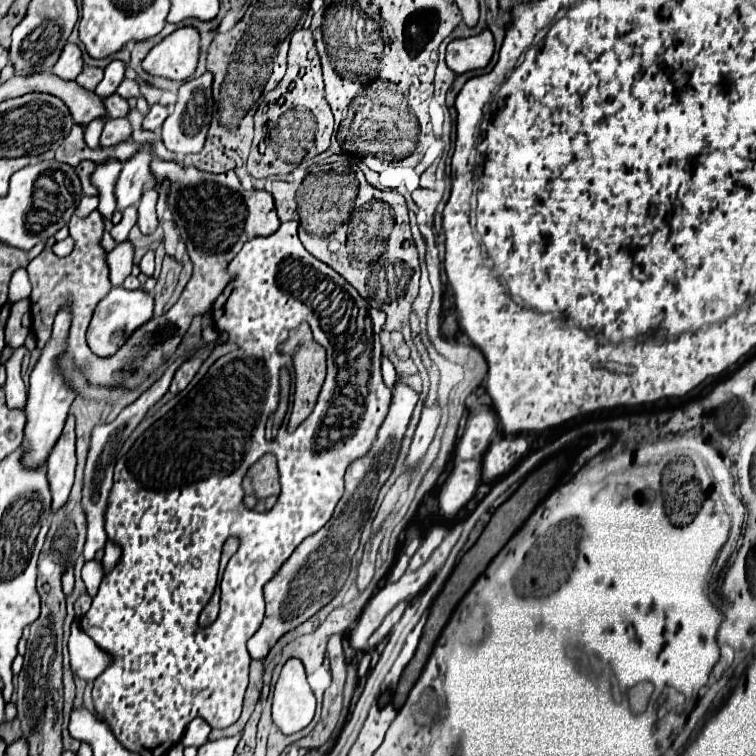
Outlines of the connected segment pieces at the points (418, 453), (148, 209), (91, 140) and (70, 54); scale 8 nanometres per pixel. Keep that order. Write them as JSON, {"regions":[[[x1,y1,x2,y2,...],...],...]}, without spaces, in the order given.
{"regions":[[[424,407,420,423,418,423,414,439,412,439,412,445,410,445,406,465,416,465,424,457,428,445,432,443,434,431,436,431,436,427,440,423,440,415,442,415,442,411,438,407]],[[148,189,142,193,142,199,138,203,138,227,144,235,150,235,158,227,156,201,158,201,158,193,154,189]],[[94,121,94,123,90,123,90,125,86,127,84,137,86,137,86,145,88,145,88,147,98,147,98,139,100,139,102,127,104,127,102,121]],[[66,45,60,53,60,59,56,61,56,65,52,67,52,73,58,75,60,79,76,79,78,73,82,71,82,51,78,49,78,45]]]}

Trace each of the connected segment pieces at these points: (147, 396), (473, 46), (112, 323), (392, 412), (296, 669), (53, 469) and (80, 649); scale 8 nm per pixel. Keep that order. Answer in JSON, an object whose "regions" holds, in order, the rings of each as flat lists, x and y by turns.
{"regions":[[[186,353,182,357,178,357,172,365,168,365,168,369,164,371,164,375,150,387,146,389,132,405,128,405,126,409,120,411,120,415,112,421,112,423,106,423,106,425,100,425,100,427,94,427,92,431,92,441,90,441,90,451,88,451,88,461,86,461,86,469,84,469,84,489,82,489,82,507,86,509,86,519,88,519,88,537,86,537,86,545,84,545,84,557,86,561,94,559,94,555,104,549,106,545,106,531,104,531,104,509,106,509,106,501,108,501,108,493,112,489,112,473,114,473,114,465,116,465,116,457,124,445,124,441,130,437,130,433,138,427,138,423,144,419,144,415,148,413,148,409,158,403,164,393,168,391,170,387,170,381,176,373,176,369,188,359,192,357,194,353]],[[486,29,484,33,468,39,456,39,448,43,446,51,446,65,456,75,484,69,494,55,494,39,492,33]],[[124,287,110,289,110,293,96,305,96,311,92,315,86,333,86,343,92,349,92,353,96,357,110,357,112,353,116,353,118,347,122,347,128,341,128,337,152,317,152,307,154,307,154,299,142,289,136,291,126,291]],[[396,379,392,387,392,401,388,415,384,423,378,429,376,441,372,443,370,451,356,459,348,471,346,471,346,491,342,499,338,501,332,519,314,535,310,535,306,541,302,541,296,551,292,553,290,561,280,569,280,575,274,577,264,587,264,601,266,601,266,613,260,629,252,635,248,641,248,653,252,659,264,659,272,645,290,629,302,625,308,621,312,615,316,615,324,605,328,605,336,593,344,587,348,573,350,573,350,561,352,555,358,549,360,533,370,517,370,511,374,507,374,501,378,497,378,491,390,477,394,463,400,453,400,445,406,433,406,427,410,423,412,411,416,407,418,393,410,389,402,379]],[[288,659,280,671,272,699,274,725,292,735,302,731,312,719,316,709,316,697,306,681,304,665,298,659]],[[70,413,64,425,60,439,56,441,46,465,48,465,48,481,52,491,52,511,58,511,70,495,74,483,74,469,76,469,76,435,74,435,74,415]],[[78,621,72,623,70,639,68,639,68,649,70,649,70,663,74,675,80,679,96,679,98,673,108,665,110,657,102,653,98,647,94,647,94,641,80,629]]]}

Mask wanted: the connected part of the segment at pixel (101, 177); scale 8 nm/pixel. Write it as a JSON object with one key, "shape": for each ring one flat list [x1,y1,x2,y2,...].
{"shape":[[110,161,110,163,96,167,96,171,92,175,92,183,100,191,98,211,102,213,102,217,106,221,110,221,112,213,114,213,114,179,118,179,120,171,122,171,122,165,116,161]]}

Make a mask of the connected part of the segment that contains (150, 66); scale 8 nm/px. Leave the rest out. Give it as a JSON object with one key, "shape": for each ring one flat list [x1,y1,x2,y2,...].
{"shape":[[180,27,164,37,142,61,142,69,150,75,184,81,196,69,200,55,200,35,194,27]]}

